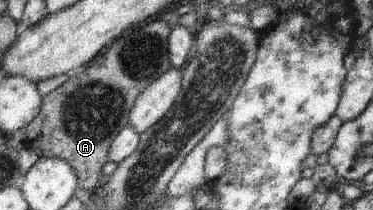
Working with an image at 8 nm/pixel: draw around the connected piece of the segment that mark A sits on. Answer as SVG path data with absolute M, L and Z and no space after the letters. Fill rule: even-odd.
M156 16L153 20L155 22L149 20L145 24L135 25L135 28L131 27L131 30L123 31L110 46L94 56L87 65L70 71L66 83L42 97L39 114L22 128L27 138L25 142L27 149L34 150L43 159L57 157L70 163L78 178L78 188L91 193L96 189L101 169L108 162L109 147L119 132L128 125L129 113L136 98L172 67L167 48L167 39L172 30L165 17Z

